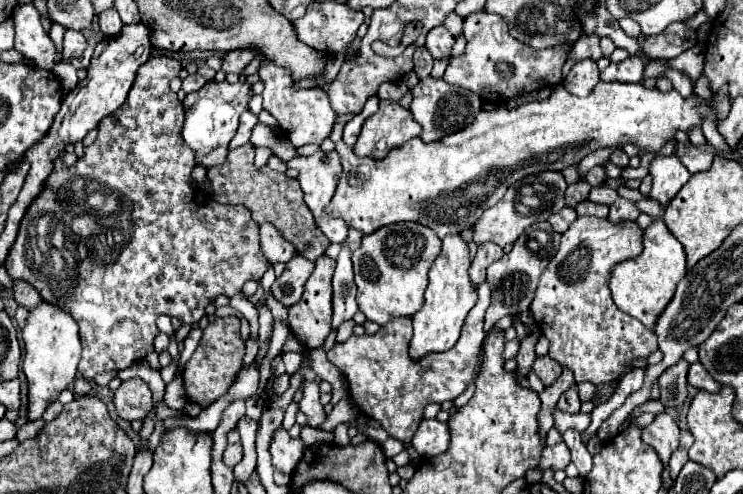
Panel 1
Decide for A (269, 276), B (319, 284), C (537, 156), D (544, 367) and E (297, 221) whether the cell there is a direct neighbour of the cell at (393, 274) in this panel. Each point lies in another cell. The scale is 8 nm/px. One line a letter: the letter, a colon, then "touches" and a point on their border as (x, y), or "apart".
A: apart
B: apart
C: touches (406, 222)
D: apart
E: apart

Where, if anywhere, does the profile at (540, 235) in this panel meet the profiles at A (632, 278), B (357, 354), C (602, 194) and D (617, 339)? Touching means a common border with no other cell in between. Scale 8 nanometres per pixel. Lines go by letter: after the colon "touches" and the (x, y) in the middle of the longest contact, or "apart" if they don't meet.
A: apart
B: touches (487, 306)
C: apart
D: touches (543, 271)

